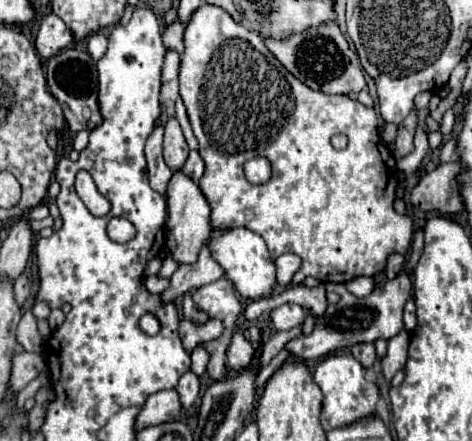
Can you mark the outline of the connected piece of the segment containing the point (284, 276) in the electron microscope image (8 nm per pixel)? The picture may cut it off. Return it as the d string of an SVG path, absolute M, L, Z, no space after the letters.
M287 253L287 255L281 255L275 261L275 265L277 265L277 281L279 281L279 285L287 287L291 283L293 275L301 269L301 257Z

